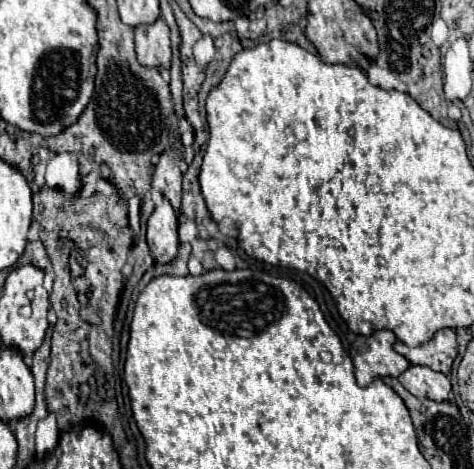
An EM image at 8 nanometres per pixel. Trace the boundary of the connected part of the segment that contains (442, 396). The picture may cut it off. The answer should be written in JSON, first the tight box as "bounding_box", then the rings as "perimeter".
{"bounding_box":[399,365,451,401],"perimeter":[[[411,365],[399,375],[399,383],[419,399],[445,401],[451,393],[451,379],[423,365]]]}

